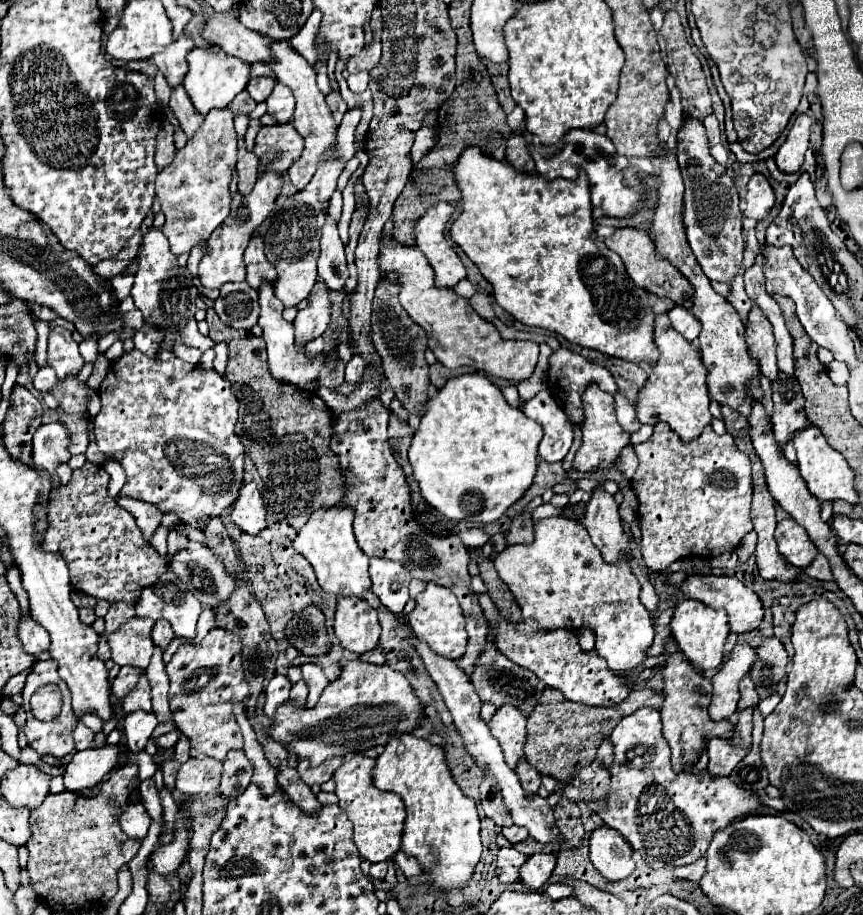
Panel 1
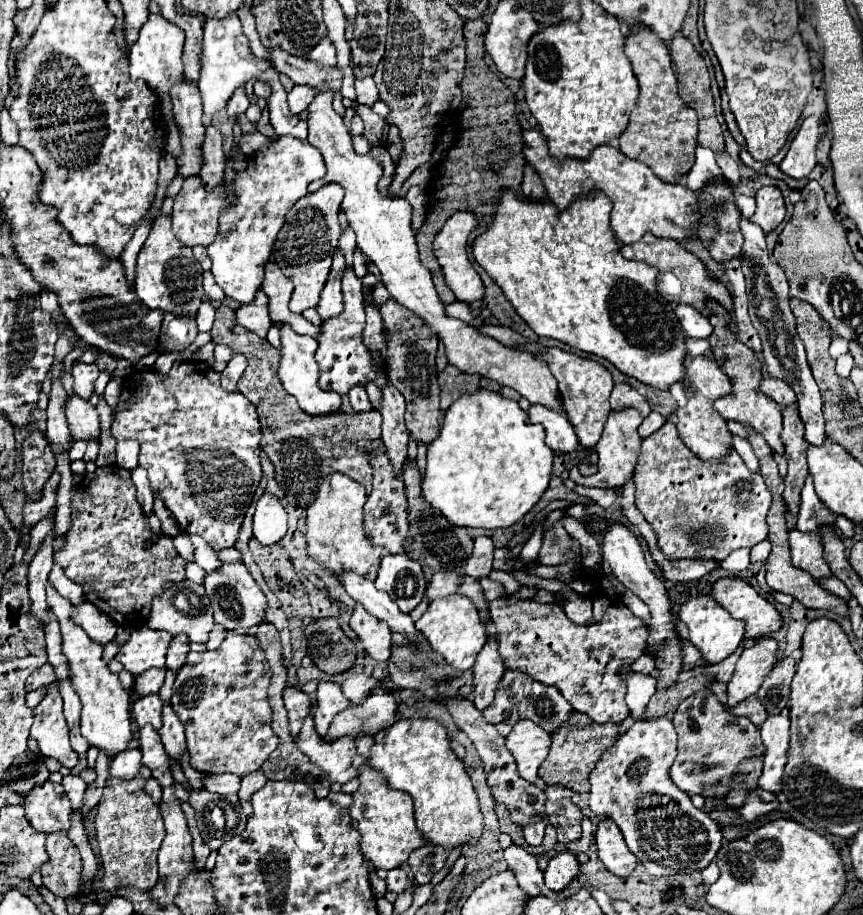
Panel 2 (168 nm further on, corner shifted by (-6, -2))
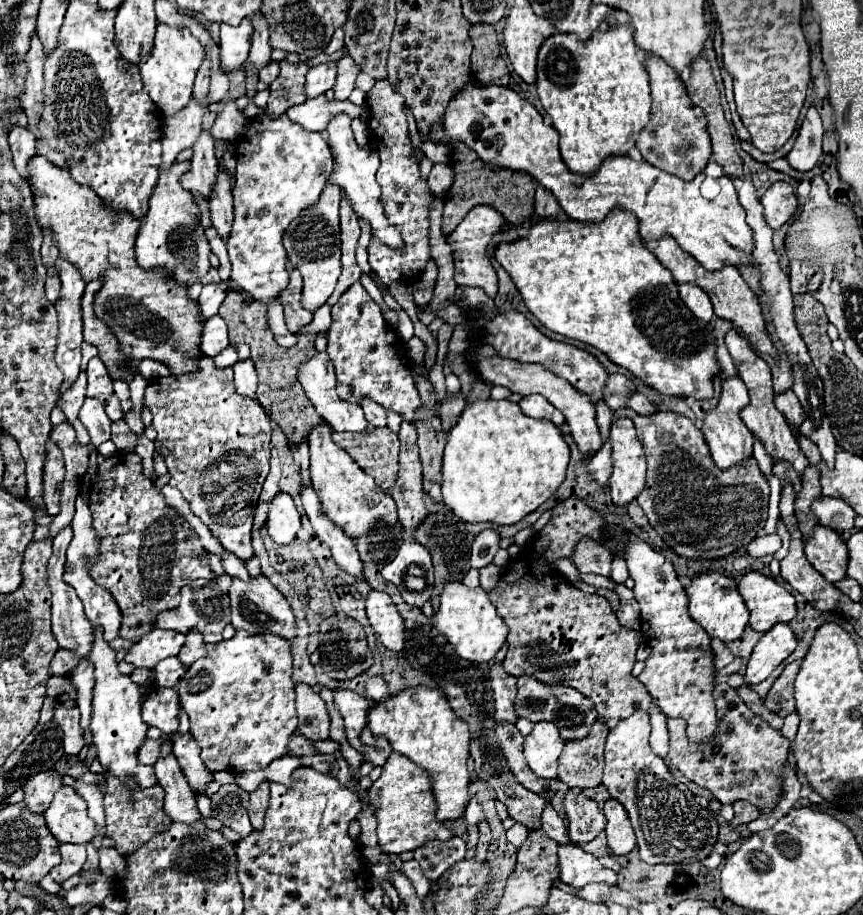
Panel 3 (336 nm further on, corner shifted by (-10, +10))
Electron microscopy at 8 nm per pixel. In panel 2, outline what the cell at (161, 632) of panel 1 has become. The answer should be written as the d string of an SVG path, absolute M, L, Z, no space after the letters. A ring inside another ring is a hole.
M187 635L173 637L173 641L169 645L169 651L167 651L167 669L179 671L179 667L183 667L185 659L187 659L187 653L189 653L189 639L187 639Z

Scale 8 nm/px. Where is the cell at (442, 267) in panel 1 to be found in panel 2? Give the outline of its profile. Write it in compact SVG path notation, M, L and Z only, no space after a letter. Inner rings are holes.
M461 211L461 213L455 213L455 215L449 217L449 221L443 225L443 229L437 233L437 237L433 241L433 253L435 253L435 257L437 257L437 261L439 261L441 269L443 269L445 283L455 293L455 297L459 301L465 301L465 303L475 303L475 301L481 301L485 297L485 287L481 283L481 277L473 269L473 265L469 261L469 255L467 255L469 235L475 229L477 229L475 215L467 213L467 211Z

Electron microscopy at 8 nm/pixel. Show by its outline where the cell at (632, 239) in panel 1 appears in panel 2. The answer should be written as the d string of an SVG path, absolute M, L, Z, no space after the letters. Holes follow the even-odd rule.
M647 233L639 243L623 245L621 255L631 259L631 261L643 261L643 263L647 263L651 267L657 267L659 269L658 293L669 302L693 305L701 313L709 313L705 303L711 299L711 301L721 303L729 313L733 311L733 299L731 299L731 293L727 291L727 287L719 279L713 279L709 275L709 269L693 253L689 253L685 247L681 247L679 243L659 239L659 237L651 235L651 233Z

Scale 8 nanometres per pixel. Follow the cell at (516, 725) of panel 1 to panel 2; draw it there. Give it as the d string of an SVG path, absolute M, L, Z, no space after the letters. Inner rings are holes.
M527 719L519 721L513 727L511 735L507 737L507 749L515 757L517 771L529 783L535 783L535 779L539 777L537 771L543 759L547 757L549 747L551 747L551 735L543 731L543 727Z

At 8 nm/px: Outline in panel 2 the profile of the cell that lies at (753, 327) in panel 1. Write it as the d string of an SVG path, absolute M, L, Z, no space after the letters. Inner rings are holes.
M763 373L761 391L763 391L769 399L773 399L781 409L797 403L797 397L795 397L793 389L791 389L785 381L781 381L781 379L771 379L769 373Z

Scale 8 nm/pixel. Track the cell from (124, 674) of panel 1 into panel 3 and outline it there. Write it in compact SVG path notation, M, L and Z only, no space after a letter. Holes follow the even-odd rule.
M167 657L155 665L153 675L159 687L175 687L185 675L185 665L177 657Z

